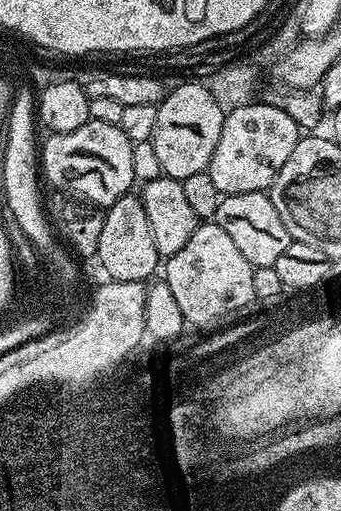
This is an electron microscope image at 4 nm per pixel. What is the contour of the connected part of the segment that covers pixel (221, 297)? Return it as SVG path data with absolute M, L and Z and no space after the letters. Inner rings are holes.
M214 221L201 222L190 241L186 241L178 253L167 256L162 275L163 271L164 279L168 282L167 294L178 301L178 309L182 309L185 324L204 327L222 318L227 311L236 311L256 299L252 263L242 257L242 252L238 245L234 245L234 241L230 241L226 229Z

